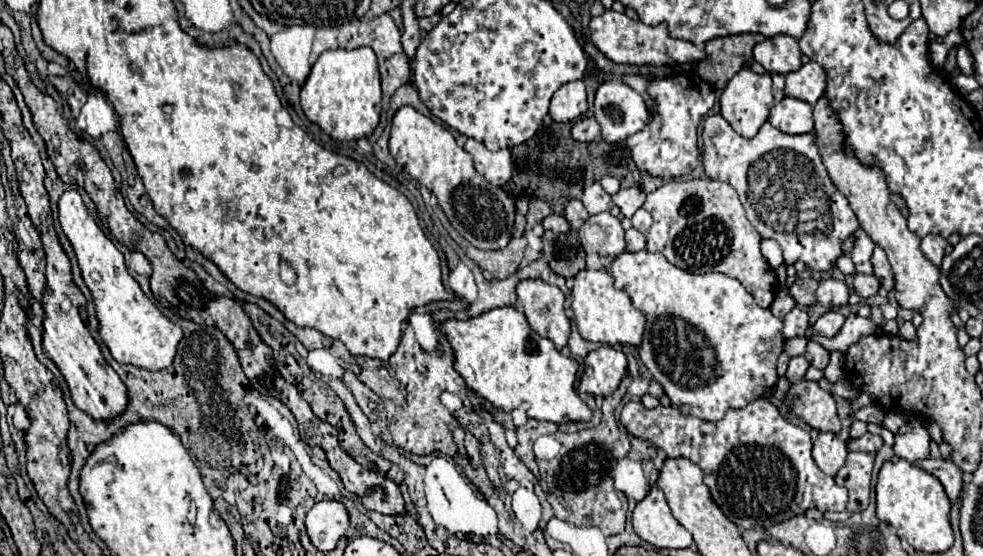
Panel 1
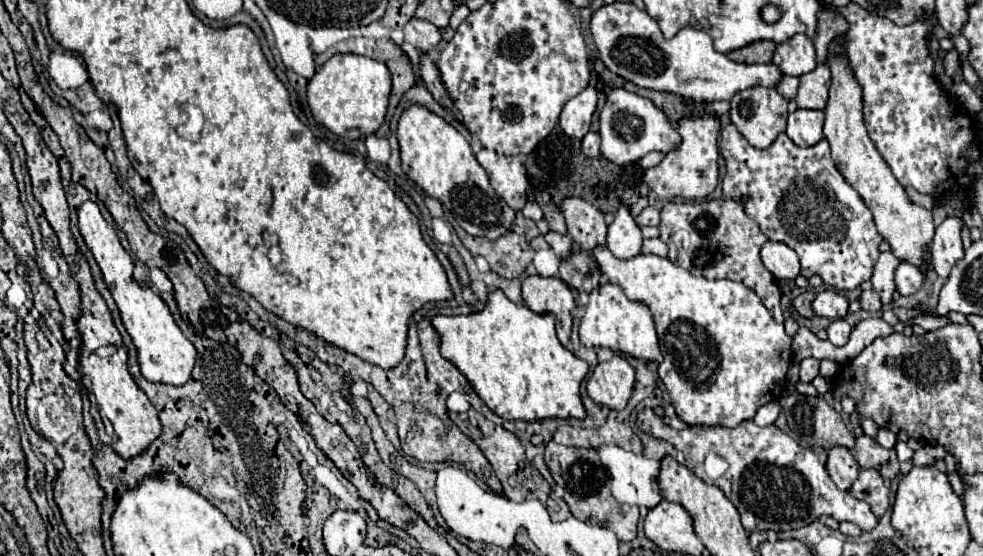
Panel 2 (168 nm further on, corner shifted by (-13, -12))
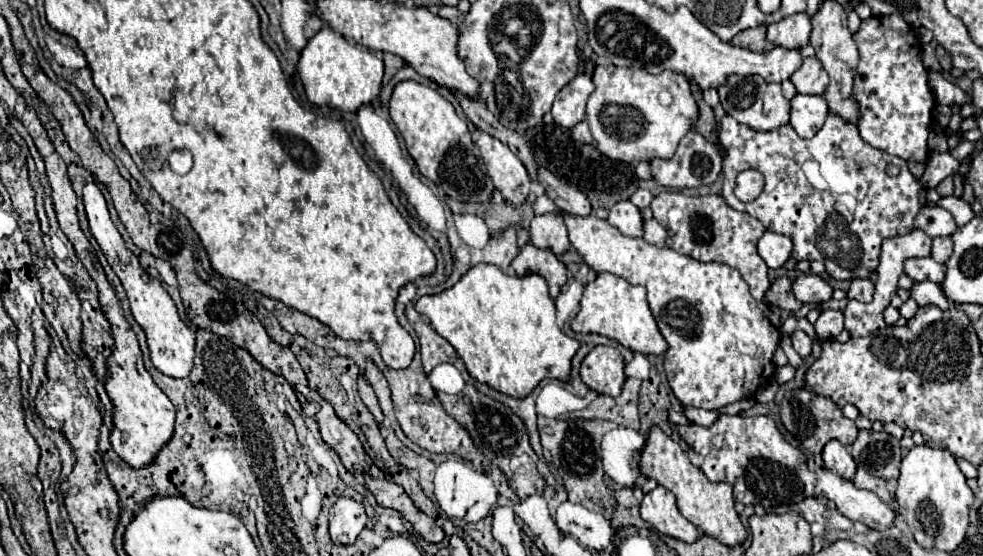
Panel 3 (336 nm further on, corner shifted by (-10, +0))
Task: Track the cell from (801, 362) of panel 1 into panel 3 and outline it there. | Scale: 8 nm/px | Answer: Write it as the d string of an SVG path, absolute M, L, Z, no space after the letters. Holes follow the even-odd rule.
M801 330L793 332L793 334L791 334L791 340L793 340L793 348L797 350L797 354L799 354L801 358L807 358L807 356L811 354L813 342L811 342L811 338L809 338L805 332L801 332Z

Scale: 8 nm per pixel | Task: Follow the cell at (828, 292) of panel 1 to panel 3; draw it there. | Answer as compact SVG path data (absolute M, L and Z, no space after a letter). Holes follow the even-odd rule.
M803 274L799 278L795 278L793 282L793 294L797 300L805 302L805 304L823 304L827 300L831 300L833 296L833 288L831 284L815 274Z

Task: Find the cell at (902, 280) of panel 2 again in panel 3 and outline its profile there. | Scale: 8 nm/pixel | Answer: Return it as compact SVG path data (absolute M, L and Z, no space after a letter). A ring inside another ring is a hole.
M927 256L927 258L907 258L905 260L905 274L913 282L931 280L931 282L941 284L943 278L945 278L945 266L935 262L931 256Z

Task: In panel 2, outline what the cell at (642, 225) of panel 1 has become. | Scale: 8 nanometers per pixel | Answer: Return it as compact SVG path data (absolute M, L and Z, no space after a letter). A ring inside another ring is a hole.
M646 206L638 216L636 216L638 226L658 226L660 224L660 210L654 206Z

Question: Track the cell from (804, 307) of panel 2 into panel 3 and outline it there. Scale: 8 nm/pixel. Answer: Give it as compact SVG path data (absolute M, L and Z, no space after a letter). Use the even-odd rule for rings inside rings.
M781 276L773 282L771 290L767 292L767 300L769 300L769 304L775 304L789 312L797 312L803 306L803 302L795 300L795 294L791 292L791 278L787 278L787 276Z

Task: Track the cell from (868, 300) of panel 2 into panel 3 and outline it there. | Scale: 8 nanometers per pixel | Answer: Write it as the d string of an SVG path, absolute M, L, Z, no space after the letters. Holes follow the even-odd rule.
M867 278L851 280L847 298L859 300L859 302L871 302L873 300L873 284L871 284L871 280L867 280Z

